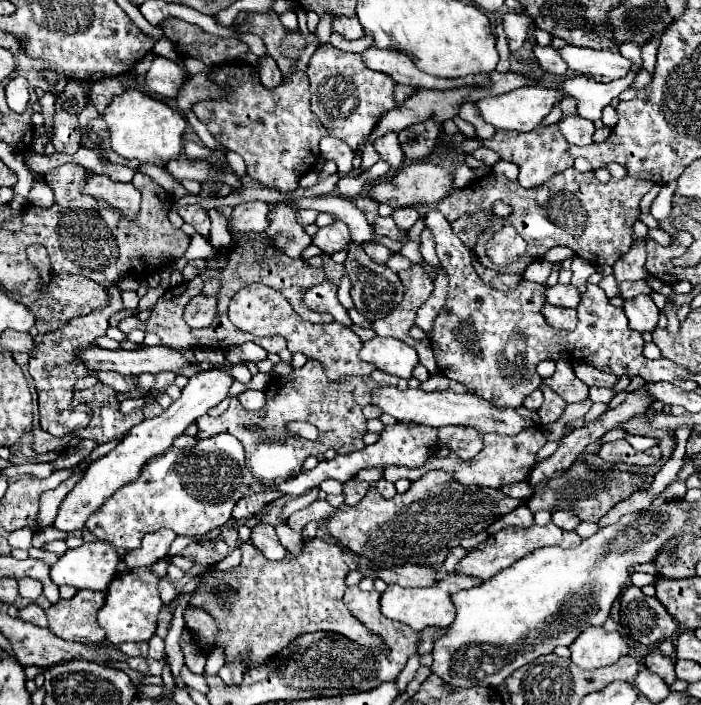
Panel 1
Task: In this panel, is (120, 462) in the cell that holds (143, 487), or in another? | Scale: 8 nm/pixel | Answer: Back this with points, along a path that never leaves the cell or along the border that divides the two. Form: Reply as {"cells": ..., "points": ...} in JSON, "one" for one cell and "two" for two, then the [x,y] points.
{"cells":"two","points":[[113,495],[115,491],[127,486],[127,483],[138,479],[146,462],[149,462],[150,458],[154,458]]}

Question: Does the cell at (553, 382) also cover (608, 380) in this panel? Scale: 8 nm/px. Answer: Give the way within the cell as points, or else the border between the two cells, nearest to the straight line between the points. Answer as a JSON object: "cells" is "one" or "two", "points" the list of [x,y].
{"cells":"two","points":[[573,363],[573,369],[576,373],[576,376],[580,380],[582,380],[582,382],[585,382],[589,387]]}

